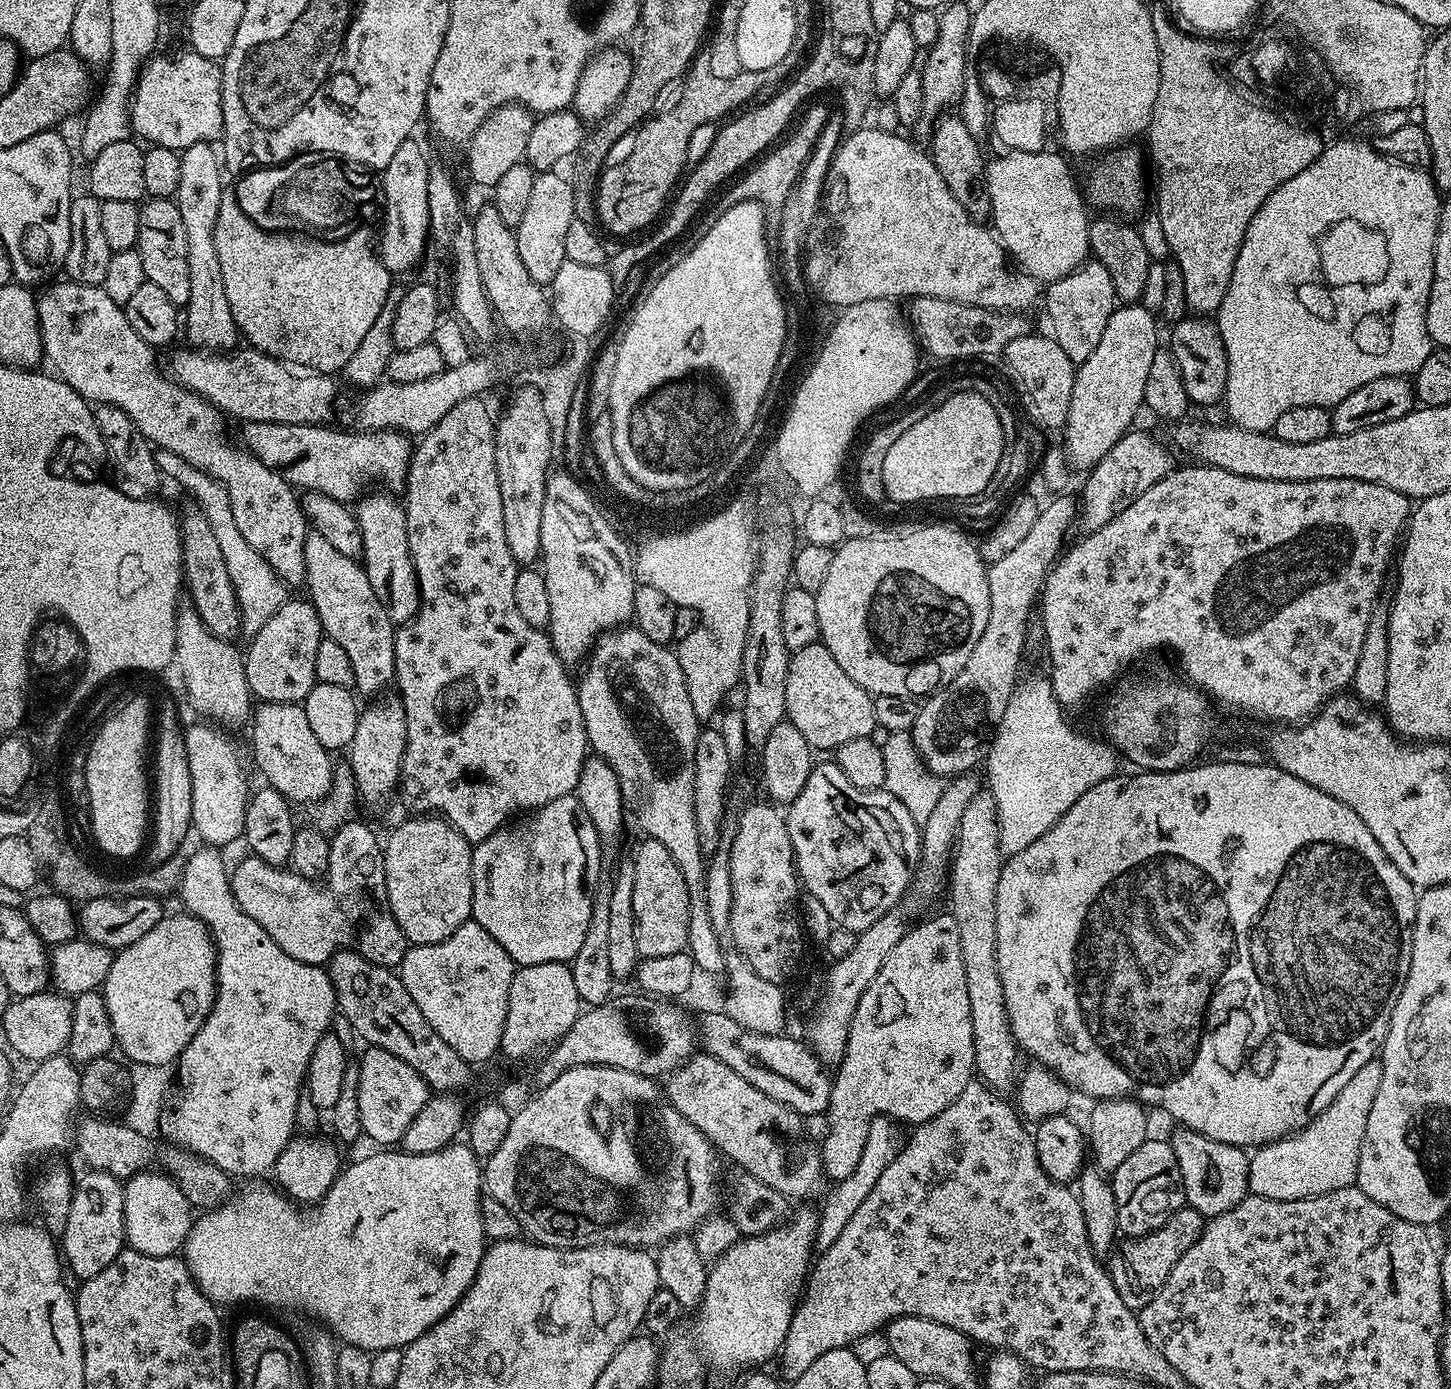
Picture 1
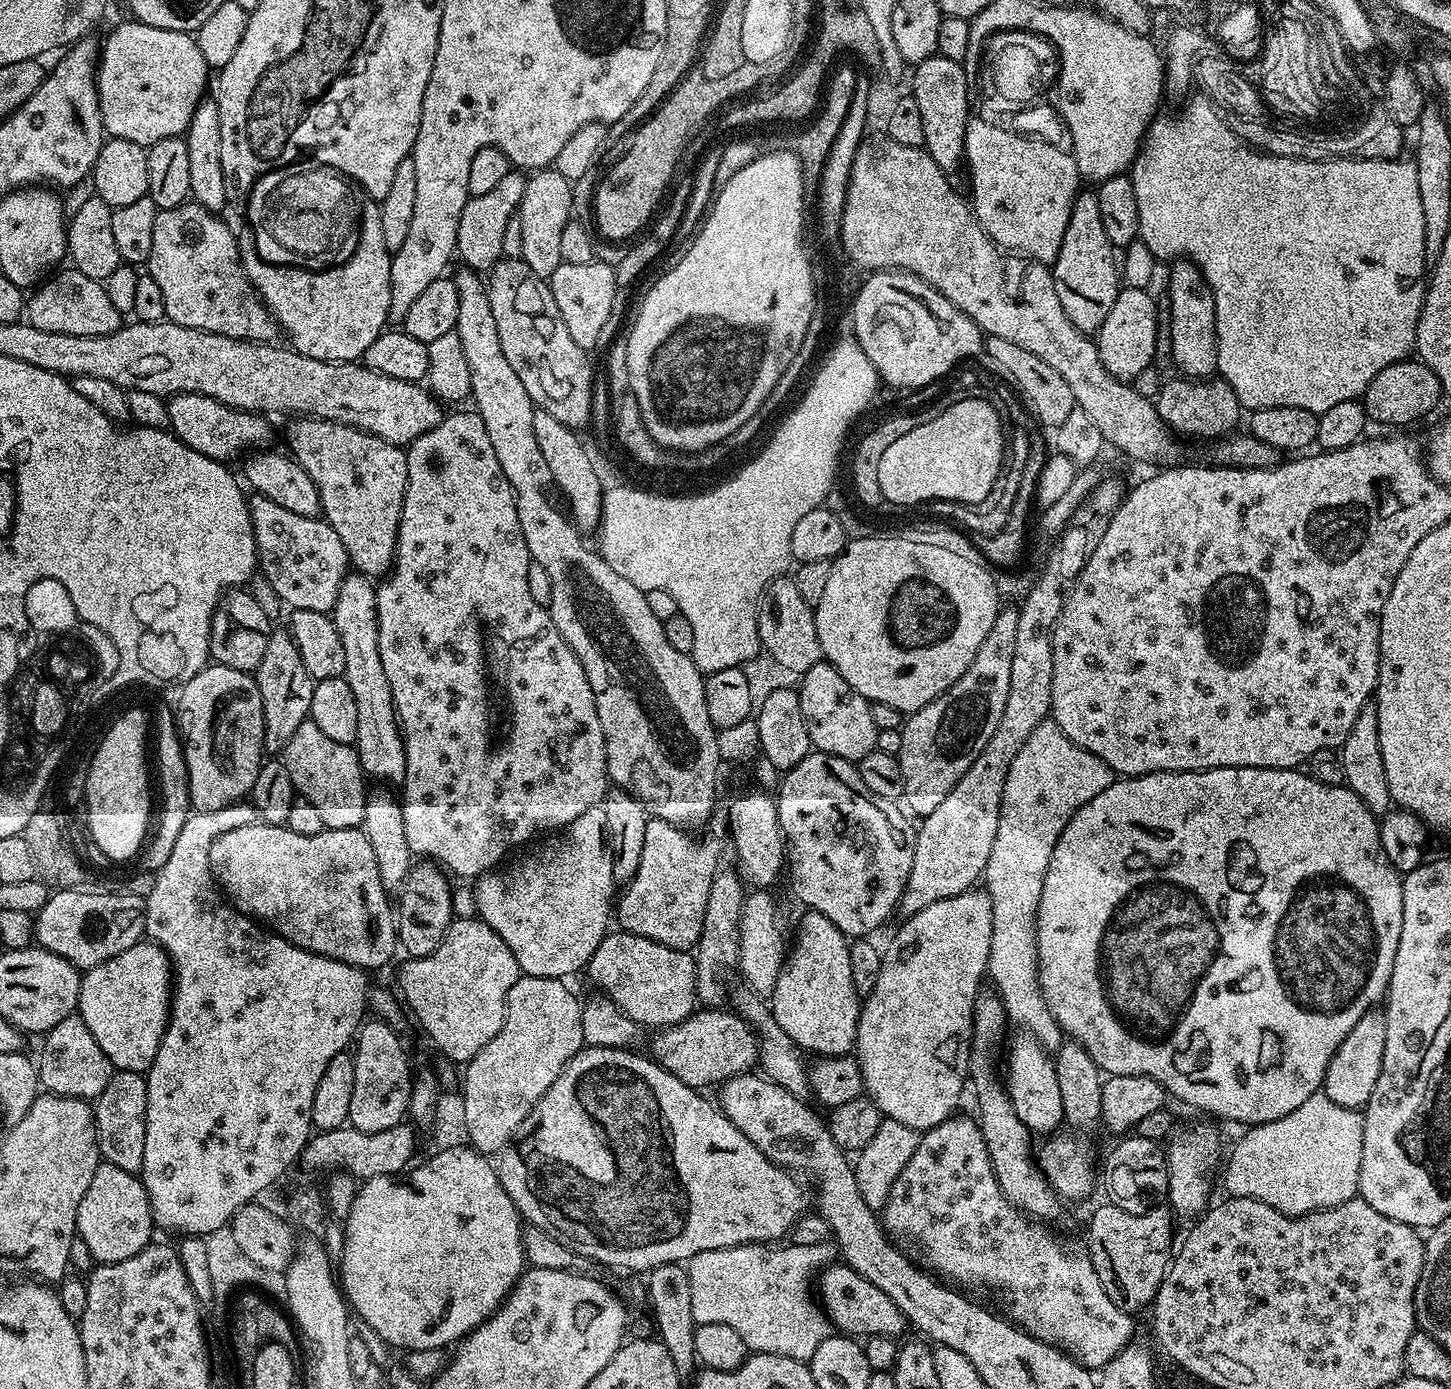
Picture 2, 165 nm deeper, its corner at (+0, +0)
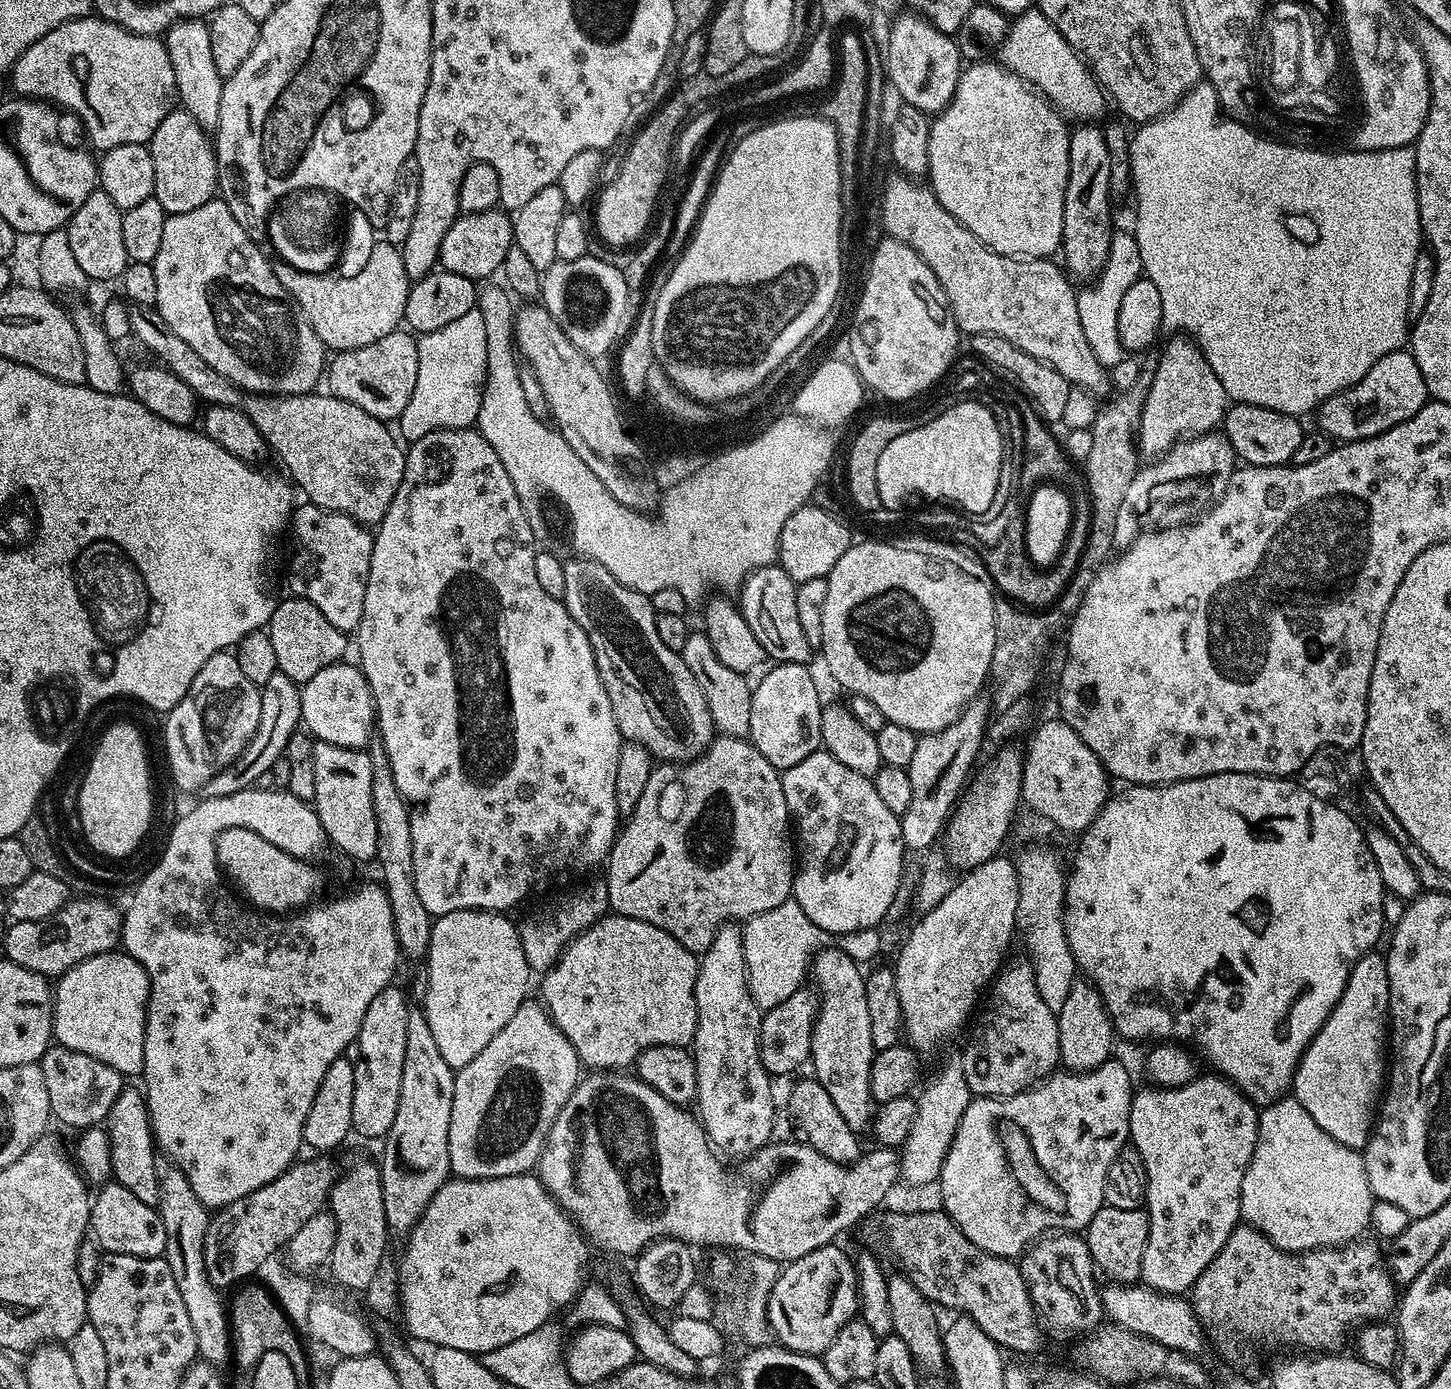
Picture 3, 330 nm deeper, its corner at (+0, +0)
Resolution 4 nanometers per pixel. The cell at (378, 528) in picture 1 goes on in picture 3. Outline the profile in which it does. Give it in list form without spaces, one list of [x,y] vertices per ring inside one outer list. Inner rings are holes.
[[[138,304],[129,307],[130,326],[132,336],[140,339],[140,344],[148,352],[153,352],[155,359],[163,367],[168,368],[190,390],[194,390],[197,401],[205,405],[217,404],[218,406],[234,406],[243,408],[244,413],[258,426],[260,436],[269,446],[273,453],[280,455],[280,460],[284,463],[283,471],[290,477],[291,483],[298,486],[305,492],[307,499],[316,504],[319,508],[325,508],[331,512],[341,512],[352,517],[358,524],[365,526],[379,526],[384,515],[390,510],[390,502],[394,502],[394,494],[398,494],[398,486],[404,477],[405,449],[400,449],[401,441],[394,435],[387,423],[362,410],[362,406],[354,406],[354,402],[346,402],[342,398],[331,394],[316,396],[309,394],[306,396],[258,396],[255,394],[246,395],[230,378],[222,378],[214,366],[206,366],[170,326],[166,326],[166,318],[156,311],[155,307]]]

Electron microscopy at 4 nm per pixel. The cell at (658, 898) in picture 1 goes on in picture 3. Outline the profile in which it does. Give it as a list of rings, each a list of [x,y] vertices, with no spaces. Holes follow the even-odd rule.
[[[717,735],[712,743],[708,746],[708,751],[703,752],[694,760],[685,760],[683,762],[660,762],[653,767],[650,774],[650,782],[646,782],[646,790],[642,790],[642,798],[638,798],[638,806],[632,811],[632,815],[623,821],[622,827],[617,831],[616,840],[612,844],[612,848],[608,851],[606,861],[606,869],[608,868],[608,877],[606,883],[608,885],[608,907],[615,915],[625,916],[626,918],[638,918],[638,922],[650,922],[650,926],[658,926],[658,930],[666,930],[666,934],[670,934],[682,946],[686,946],[686,950],[690,950],[693,954],[702,954],[710,946],[710,942],[714,942],[714,934],[718,934],[718,930],[722,925],[732,922],[743,922],[751,916],[762,914],[766,910],[774,910],[774,906],[782,906],[782,902],[786,902],[792,896],[792,882],[794,879],[794,824],[790,819],[790,813],[786,806],[786,794],[782,790],[782,782],[780,781],[781,773],[770,762],[766,762],[766,758],[762,758],[762,754],[752,741],[745,738],[730,737],[725,735]]]

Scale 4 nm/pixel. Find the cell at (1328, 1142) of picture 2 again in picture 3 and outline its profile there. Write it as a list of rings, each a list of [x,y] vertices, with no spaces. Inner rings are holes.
[[[1288,1094],[1273,1104],[1263,1105],[1259,1114],[1258,1142],[1242,1178],[1241,1221],[1270,1238],[1270,1242],[1284,1252],[1335,1248],[1363,1237],[1369,1231],[1374,1207],[1363,1155],[1357,1149],[1342,1146],[1342,1142],[1330,1138],[1330,1134],[1326,1134],[1310,1114],[1306,1114],[1295,1095]]]

